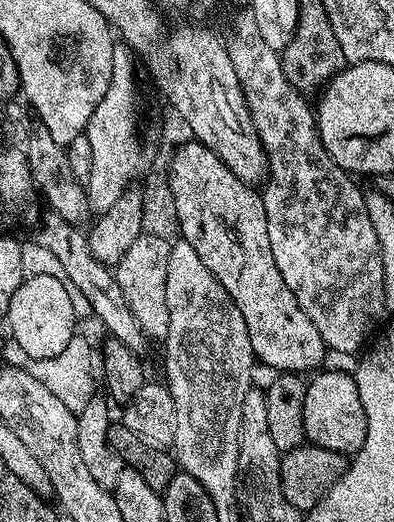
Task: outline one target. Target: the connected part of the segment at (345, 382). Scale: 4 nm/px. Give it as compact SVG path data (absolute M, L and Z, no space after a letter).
M325 370L315 373L306 384L304 396L306 442L353 456L358 453L366 439L364 404L360 404L360 392L354 383L353 373L345 374L342 370Z

